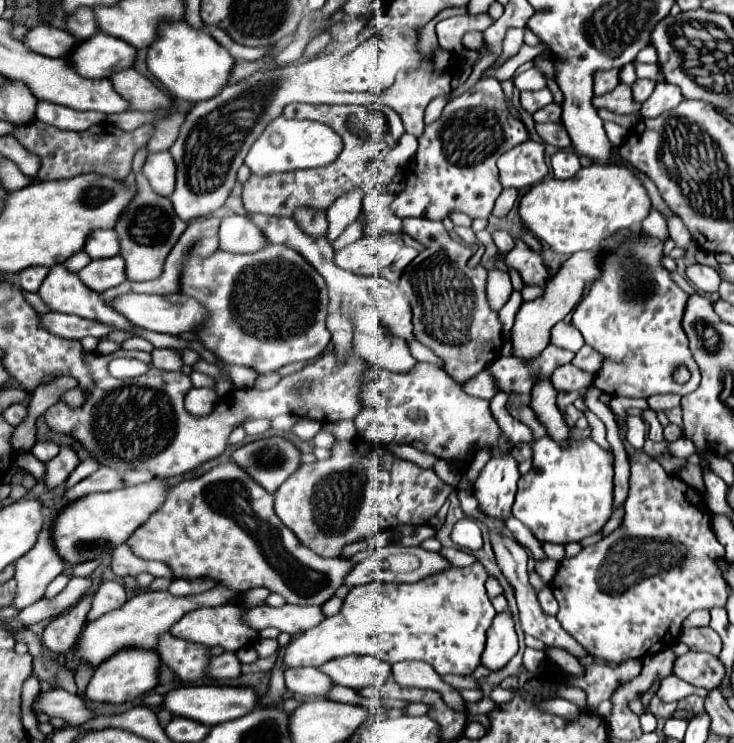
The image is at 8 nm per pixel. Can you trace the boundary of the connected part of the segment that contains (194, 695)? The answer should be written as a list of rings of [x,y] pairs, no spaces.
[[[181,686],[171,690],[165,696],[165,708],[175,714],[175,716],[185,716],[197,722],[203,722],[207,726],[215,726],[221,722],[229,722],[229,720],[237,720],[245,714],[249,714],[251,710],[255,710],[255,706],[259,704],[259,694],[249,688],[249,686]]]

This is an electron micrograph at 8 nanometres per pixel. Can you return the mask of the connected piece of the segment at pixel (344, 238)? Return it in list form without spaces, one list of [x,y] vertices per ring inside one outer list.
[[[359,220],[353,222],[351,226],[347,226],[347,230],[335,242],[331,242],[331,246],[347,246],[347,244],[363,238],[363,226],[365,226],[365,222],[359,222]]]

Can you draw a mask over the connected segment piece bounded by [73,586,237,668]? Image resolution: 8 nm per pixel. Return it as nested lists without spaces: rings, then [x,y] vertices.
[[[215,586],[203,594],[197,596],[171,596],[169,592],[139,592],[131,600],[127,600],[121,608],[97,618],[95,622],[89,622],[83,626],[83,632],[79,636],[79,642],[75,644],[73,660],[77,664],[87,664],[97,668],[101,662],[105,662],[109,656],[117,654],[119,650],[125,648],[143,648],[143,650],[157,650],[157,640],[161,634],[169,632],[169,628],[189,610],[197,610],[201,606],[221,606],[227,604],[227,600],[235,598],[237,594],[223,588]]]

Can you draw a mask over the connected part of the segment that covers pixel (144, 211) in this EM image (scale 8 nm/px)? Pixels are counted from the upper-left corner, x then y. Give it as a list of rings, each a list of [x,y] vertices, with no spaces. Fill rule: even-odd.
[[[142,147],[139,149],[132,162],[132,170],[137,174],[137,194],[131,202],[131,206],[127,206],[127,210],[121,214],[115,232],[119,234],[121,240],[121,256],[125,258],[127,264],[127,278],[129,280],[151,280],[147,276],[155,276],[159,278],[163,272],[163,264],[167,254],[171,252],[171,248],[175,246],[175,242],[179,240],[179,236],[185,232],[183,220],[175,214],[171,200],[163,198],[159,194],[155,194],[149,186],[149,182],[143,178],[142,167],[147,158],[147,148]]]

